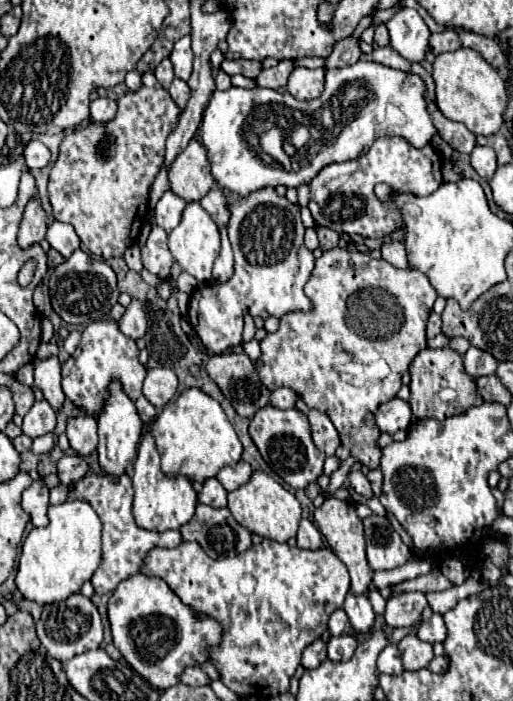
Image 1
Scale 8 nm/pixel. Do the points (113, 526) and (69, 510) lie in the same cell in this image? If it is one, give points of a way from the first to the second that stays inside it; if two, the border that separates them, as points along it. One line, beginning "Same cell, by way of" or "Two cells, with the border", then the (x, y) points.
Two cells, with the border (68, 500), (81, 499), (82, 501), (88, 501), (98, 514), (103, 525), (101, 534), (101, 563), (96, 571), (94, 571), (92, 577)

